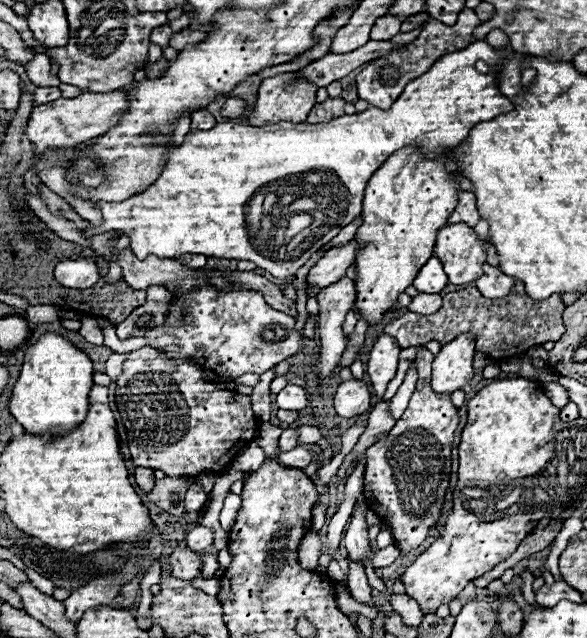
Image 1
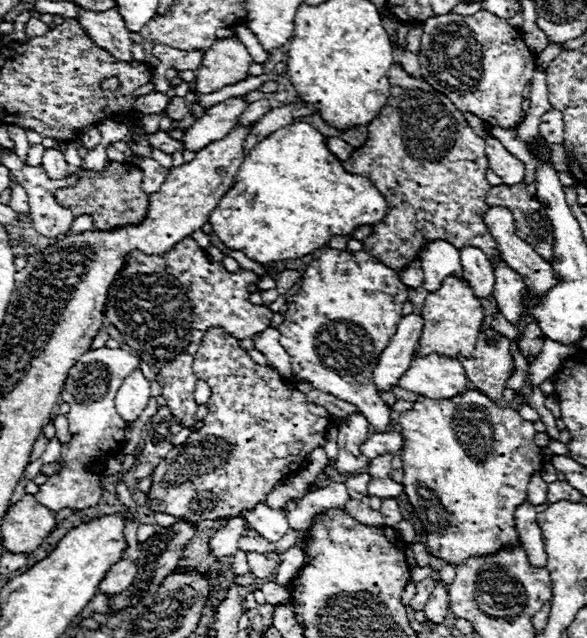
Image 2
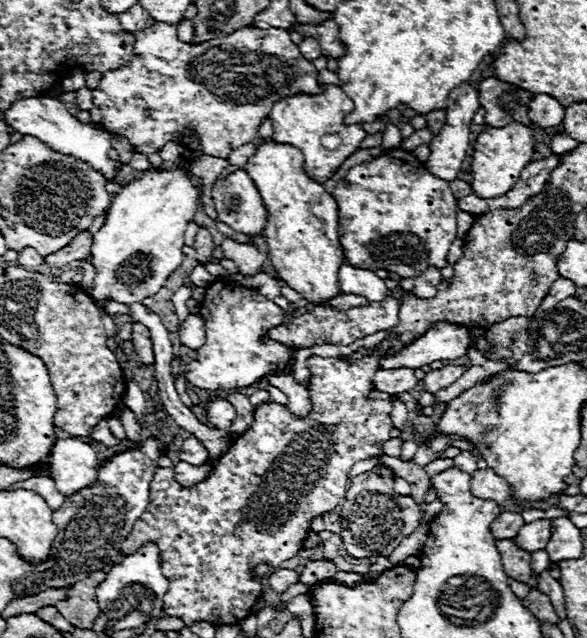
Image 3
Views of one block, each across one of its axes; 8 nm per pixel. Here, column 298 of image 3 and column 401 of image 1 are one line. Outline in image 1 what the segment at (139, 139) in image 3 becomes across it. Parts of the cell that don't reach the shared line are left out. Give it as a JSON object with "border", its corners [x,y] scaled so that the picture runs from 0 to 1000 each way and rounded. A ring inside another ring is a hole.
{"border":[[[790,13],[784,22],[780,22],[780,34],[773,41],[760,41],[753,34],[743,34],[739,28],[733,28],[716,56],[698,66],[688,78],[678,78],[678,82],[668,82],[664,88],[654,88],[654,91],[644,91],[641,97],[630,97],[610,119],[606,119],[606,138],[610,138],[610,150],[617,157],[624,157],[627,163],[634,166],[644,166],[651,172],[664,169],[668,160],[675,160],[675,154],[688,144],[688,135],[719,119],[739,97],[743,91],[750,91],[756,82],[773,82],[773,78],[787,78],[801,69],[801,56],[807,50],[807,44],[818,41],[818,31],[811,28],[807,16],[797,16]]]}

